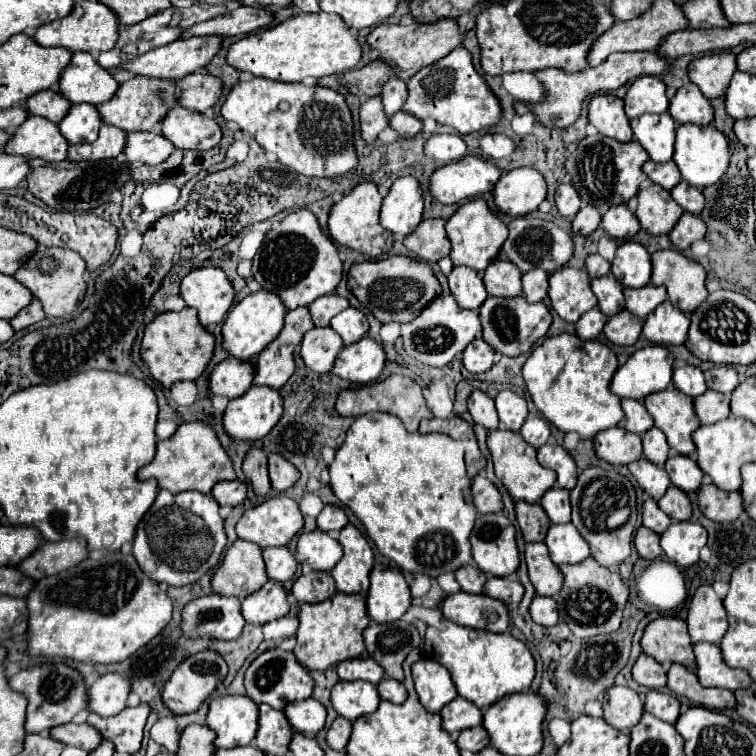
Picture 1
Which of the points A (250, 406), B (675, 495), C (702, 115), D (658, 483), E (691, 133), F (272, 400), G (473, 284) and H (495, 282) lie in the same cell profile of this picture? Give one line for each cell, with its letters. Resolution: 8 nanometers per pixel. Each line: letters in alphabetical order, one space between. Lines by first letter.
A F
B
C
D
E
G
H

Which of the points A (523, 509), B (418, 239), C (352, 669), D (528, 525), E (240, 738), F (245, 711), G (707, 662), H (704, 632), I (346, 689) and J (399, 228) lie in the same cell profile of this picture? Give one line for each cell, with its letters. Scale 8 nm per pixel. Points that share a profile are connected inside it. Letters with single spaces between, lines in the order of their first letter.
A D
B
C
E F
G
H
I
J

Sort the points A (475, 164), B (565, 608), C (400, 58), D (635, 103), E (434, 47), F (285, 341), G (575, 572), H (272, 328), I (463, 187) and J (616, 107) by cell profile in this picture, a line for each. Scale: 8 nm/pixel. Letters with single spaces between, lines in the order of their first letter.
A I
B G
C E
D
F
H
J

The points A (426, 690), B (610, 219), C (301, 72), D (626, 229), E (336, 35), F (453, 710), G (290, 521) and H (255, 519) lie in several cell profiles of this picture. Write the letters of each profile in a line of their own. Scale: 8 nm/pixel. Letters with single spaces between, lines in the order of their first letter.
A
B D
C E
F
G H

